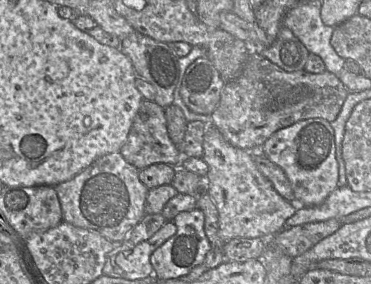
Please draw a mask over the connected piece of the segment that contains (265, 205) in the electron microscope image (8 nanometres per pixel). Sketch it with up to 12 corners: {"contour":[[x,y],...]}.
{"contour":[[208,124],[205,189],[218,235],[271,239],[297,205],[251,150]]}

